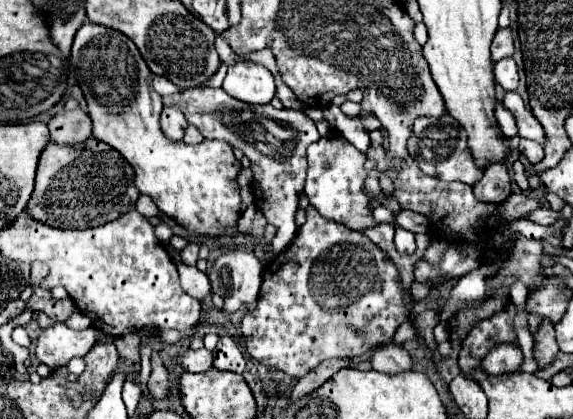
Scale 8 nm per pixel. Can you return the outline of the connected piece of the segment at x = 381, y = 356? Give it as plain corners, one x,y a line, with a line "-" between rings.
390,343
390,345
376,347
370,357
370,363
372,363
372,369
394,375
400,371
408,371
412,367
412,357
402,345

